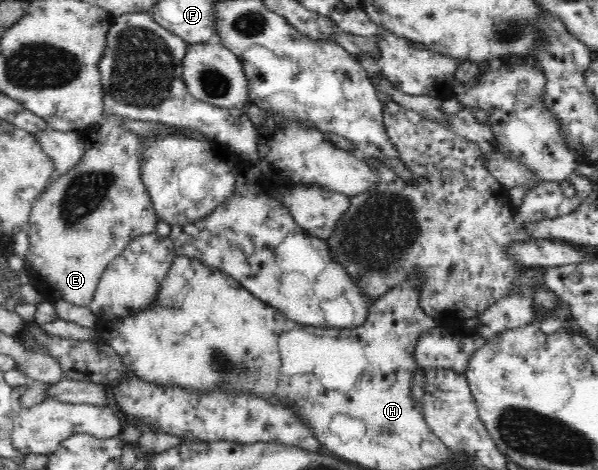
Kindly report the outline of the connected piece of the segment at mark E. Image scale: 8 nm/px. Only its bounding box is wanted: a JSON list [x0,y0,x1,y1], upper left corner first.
[25,115,160,307]

